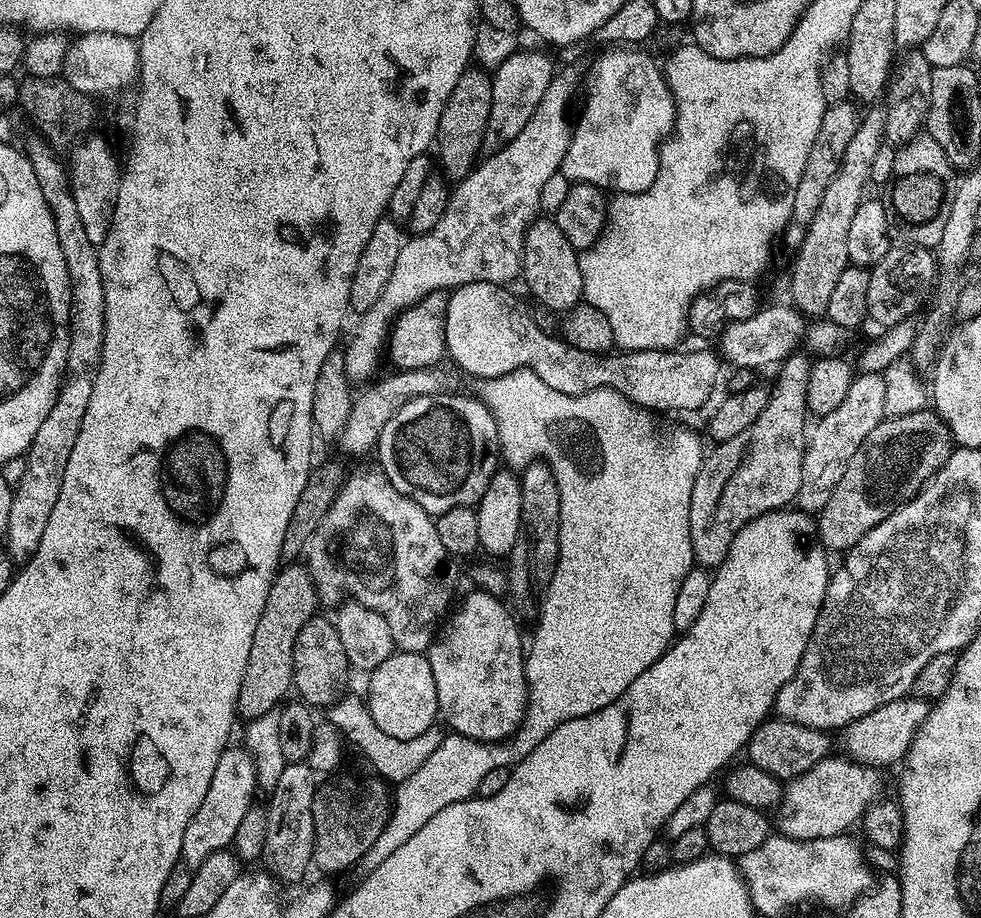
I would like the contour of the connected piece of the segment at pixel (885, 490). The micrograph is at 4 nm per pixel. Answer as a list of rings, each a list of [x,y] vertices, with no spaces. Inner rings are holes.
[[[935,410],[885,416],[870,434],[866,434],[866,442],[862,442],[854,458],[850,458],[846,474],[838,478],[830,502],[826,502],[818,514],[819,543],[829,553],[847,553],[848,549],[862,542],[874,526],[914,499],[948,461],[953,447],[952,431]]]

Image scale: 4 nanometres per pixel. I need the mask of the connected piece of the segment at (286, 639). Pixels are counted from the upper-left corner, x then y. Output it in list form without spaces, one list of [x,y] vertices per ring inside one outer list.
[[[300,562],[281,567],[270,586],[270,594],[266,594],[266,604],[262,606],[254,638],[250,638],[250,658],[246,662],[246,674],[242,674],[242,690],[238,690],[236,703],[241,717],[265,716],[285,699],[283,696],[288,691],[293,691],[294,642],[302,626],[317,615],[316,608],[316,584],[310,578],[307,567]]]

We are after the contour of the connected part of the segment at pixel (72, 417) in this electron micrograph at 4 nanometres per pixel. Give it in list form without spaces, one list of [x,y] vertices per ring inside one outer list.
[[[82,330],[82,334],[84,340],[78,342],[74,336],[68,336],[68,377],[56,395],[54,406],[50,406],[50,414],[46,414],[42,426],[38,426],[38,434],[34,434],[34,442],[30,442],[22,460],[24,473],[20,481],[14,484],[6,551],[16,562],[28,561],[34,550],[38,550],[38,542],[42,542],[42,530],[46,530],[46,521],[54,510],[54,502],[58,502],[58,490],[62,490],[62,478],[66,474],[66,462],[70,462],[70,450],[74,450],[74,442],[78,442],[78,430],[82,430],[82,418],[86,418],[86,406],[90,406],[92,378],[100,368],[104,330]]]

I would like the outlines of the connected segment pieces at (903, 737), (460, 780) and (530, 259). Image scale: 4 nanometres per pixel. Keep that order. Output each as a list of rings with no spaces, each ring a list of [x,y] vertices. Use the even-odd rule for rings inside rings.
[[[909,694],[894,702],[886,702],[886,706],[878,706],[878,710],[870,710],[870,714],[850,722],[842,730],[843,755],[858,764],[877,770],[884,770],[887,764],[899,765],[908,753],[908,747],[918,726],[922,726],[929,707],[929,701]]]
[[[516,368],[512,373],[502,374],[500,377],[481,379],[478,385],[480,385],[479,399],[487,406],[488,413],[492,415],[496,423],[498,452],[503,463],[505,460],[508,463],[505,465],[512,470],[523,470],[529,464],[537,462],[547,464],[556,479],[560,495],[560,555],[556,558],[555,568],[547,577],[548,589],[544,592],[544,605],[540,608],[540,621],[536,624],[536,633],[532,636],[532,648],[530,644],[524,662],[524,676],[528,679],[528,709],[524,711],[524,720],[512,733],[510,742],[477,742],[471,740],[469,736],[445,735],[438,750],[435,750],[434,754],[430,755],[430,758],[427,758],[426,762],[423,762],[414,774],[395,785],[392,796],[392,813],[388,816],[382,834],[378,834],[378,842],[374,842],[374,846],[370,846],[370,850],[366,850],[362,861],[363,867],[366,866],[365,869],[368,870],[382,866],[382,862],[386,862],[386,858],[390,858],[390,854],[394,854],[394,850],[398,850],[398,846],[402,846],[408,839],[414,838],[414,834],[418,834],[418,830],[422,830],[422,826],[426,826],[426,822],[430,822],[430,818],[434,818],[434,814],[438,814],[438,810],[442,810],[446,806],[454,806],[454,802],[473,799],[479,793],[482,778],[486,778],[486,774],[490,774],[490,770],[495,768],[511,769],[519,764],[526,758],[526,754],[530,754],[530,750],[534,750],[534,746],[538,746],[538,742],[542,742],[542,738],[550,735],[559,724],[570,718],[582,718],[586,714],[594,714],[598,710],[610,706],[610,702],[618,699],[626,690],[626,686],[630,686],[630,682],[634,682],[634,678],[638,678],[638,674],[642,674],[642,670],[654,666],[654,662],[658,662],[658,658],[662,658],[664,651],[673,643],[676,632],[674,598],[678,598],[678,586],[682,586],[682,578],[686,578],[686,574],[694,566],[692,547],[690,546],[690,494],[694,494],[694,482],[700,472],[702,451],[700,452],[699,438],[690,429],[676,428],[673,432],[659,432],[656,429],[655,418],[657,417],[651,411],[640,408],[634,402],[627,400],[622,393],[615,392],[612,388],[592,389],[580,396],[558,393],[554,391],[553,387],[546,386],[546,383],[542,382],[538,375],[529,368]]]
[[[537,218],[529,225],[528,232],[524,235],[522,280],[528,283],[528,288],[538,303],[545,304],[557,314],[563,314],[575,304],[581,303],[584,283],[578,249],[566,242],[566,234],[558,230],[555,219]]]

